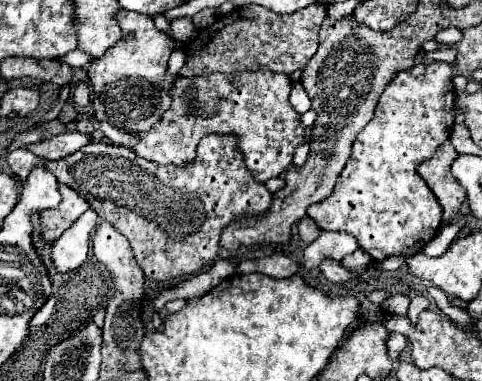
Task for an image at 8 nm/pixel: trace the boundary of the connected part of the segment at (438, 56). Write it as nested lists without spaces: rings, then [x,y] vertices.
[[[451,48],[451,50],[435,50],[427,56],[423,56],[423,64],[433,64],[433,62],[447,62],[447,64],[453,64],[455,62],[455,56],[457,56],[457,50]]]

